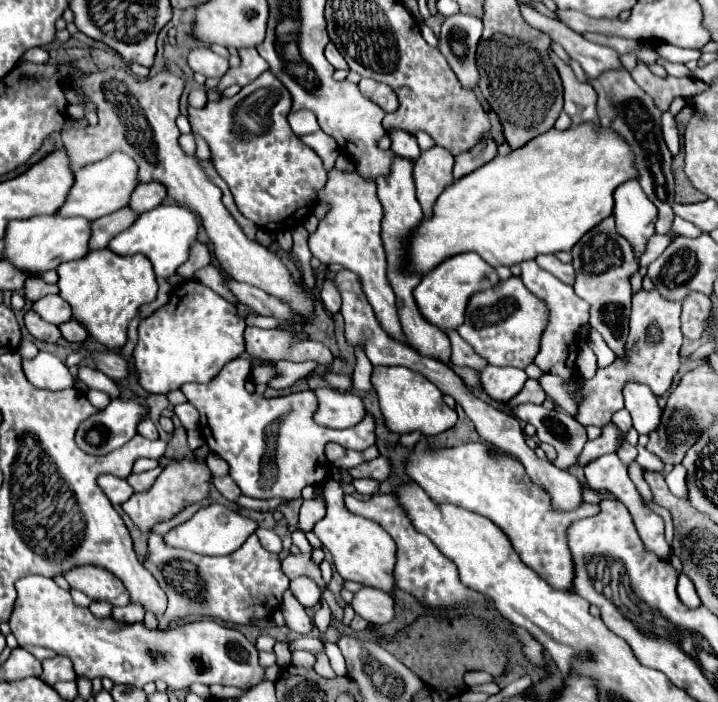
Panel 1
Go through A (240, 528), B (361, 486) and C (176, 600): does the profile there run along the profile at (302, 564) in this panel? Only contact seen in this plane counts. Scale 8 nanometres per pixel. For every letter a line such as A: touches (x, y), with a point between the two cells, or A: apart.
A: apart
B: apart
C: touches (284, 572)

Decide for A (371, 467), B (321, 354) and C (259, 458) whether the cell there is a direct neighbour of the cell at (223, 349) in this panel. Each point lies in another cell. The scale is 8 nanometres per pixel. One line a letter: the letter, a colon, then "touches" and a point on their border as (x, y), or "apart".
A: apart
B: touches (244, 340)
C: touches (215, 377)

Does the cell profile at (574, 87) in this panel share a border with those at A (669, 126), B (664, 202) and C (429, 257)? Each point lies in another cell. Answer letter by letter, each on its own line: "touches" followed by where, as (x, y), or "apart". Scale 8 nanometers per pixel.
A: apart
B: touches (596, 100)
C: touches (585, 121)

